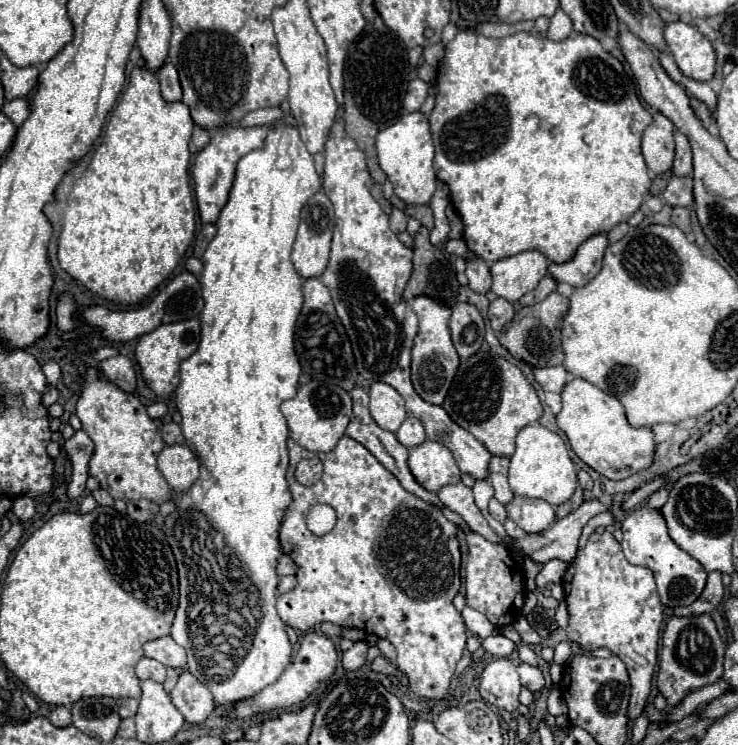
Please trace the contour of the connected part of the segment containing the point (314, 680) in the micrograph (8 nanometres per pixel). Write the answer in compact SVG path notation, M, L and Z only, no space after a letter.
M306 633L300 649L292 661L292 665L280 675L280 679L276 683L272 683L270 687L262 689L256 697L248 699L248 701L240 701L234 705L234 709L230 711L230 717L236 719L250 719L254 713L262 713L262 711L272 711L272 709L280 709L280 707L292 707L298 705L300 701L304 701L308 695L312 695L324 681L328 681L334 671L338 667L338 653L336 647L332 643L330 637L322 635L322 633Z

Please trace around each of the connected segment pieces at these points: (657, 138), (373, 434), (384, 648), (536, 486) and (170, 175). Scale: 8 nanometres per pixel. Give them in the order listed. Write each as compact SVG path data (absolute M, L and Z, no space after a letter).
M662 113L654 115L654 123L644 129L642 155L648 169L654 175L662 175L672 169L674 161L674 123Z
M354 387L352 391L350 391L350 395L352 395L352 401L354 401L354 413L352 413L352 419L350 419L350 425L348 425L348 429L346 429L346 435L348 437L352 437L352 439L356 439L358 443L362 443L398 481L400 481L400 485L406 489L406 491L410 491L412 495L416 495L416 497L420 497L422 501L426 501L426 503L432 503L432 505L438 505L440 509L444 507L442 503L440 503L440 499L436 497L436 493L430 493L430 491L426 491L416 479L414 479L414 475L410 473L410 469L408 469L408 449L404 447L404 445L400 445L400 441L396 439L396 435L394 433L388 433L388 431L384 431L384 429L380 429L378 425L376 425L376 421L372 419L372 415L370 415L370 411L368 411L368 393L362 389L362 387Z
M380 639L380 641L366 641L368 645L374 645L374 647L378 647L380 651L382 651L382 655L386 657L386 659L390 659L392 663L396 661L396 651L394 651L394 645L390 643L390 641L384 641L384 639Z
M532 423L518 433L516 451L510 457L508 479L510 479L510 489L514 491L514 495L544 499L554 507L568 501L578 487L576 469L568 455L566 443L562 441L558 433L542 427L540 423Z
M132 69L128 87L106 125L102 145L98 147L101 139L95 141L90 152L66 173L56 189L54 201L44 207L44 214L52 226L59 223L62 227L58 239L60 267L110 303L134 305L146 299L172 273L192 243L196 231L194 201L188 185L188 141L192 127L194 121L190 109L180 101L166 103L160 95L160 83L154 73L148 69Z

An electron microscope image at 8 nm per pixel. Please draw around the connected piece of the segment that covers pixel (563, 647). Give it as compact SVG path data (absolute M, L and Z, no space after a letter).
M558 643L558 647L554 649L556 657L554 657L553 662L560 665L564 665L572 656L572 649L570 649L570 643Z

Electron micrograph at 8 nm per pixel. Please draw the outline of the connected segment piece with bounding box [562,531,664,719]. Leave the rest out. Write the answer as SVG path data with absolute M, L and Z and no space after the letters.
M610 531L592 533L586 547L582 547L576 559L568 565L562 587L570 615L566 627L570 641L586 651L606 647L626 663L632 683L628 717L640 717L652 689L663 623L664 608L656 593L652 571L628 563L620 543Z

